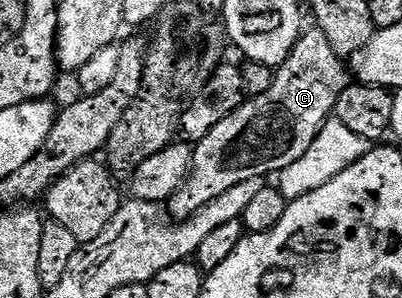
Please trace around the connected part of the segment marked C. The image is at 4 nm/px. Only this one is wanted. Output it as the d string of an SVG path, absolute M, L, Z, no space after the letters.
M318 27L309 28L309 32L307 29L292 47L292 55L275 69L276 77L266 94L245 99L244 104L222 118L222 122L218 122L218 126L214 126L206 138L195 141L188 177L166 204L167 215L173 221L189 220L195 212L202 210L202 206L214 202L218 194L226 194L226 190L238 186L238 182L268 178L271 172L272 175L279 173L281 168L290 166L290 162L298 162L298 158L310 150L310 142L314 142L321 126L335 113L338 97L350 83L350 74L343 57L338 55L334 46L330 46L326 34Z

